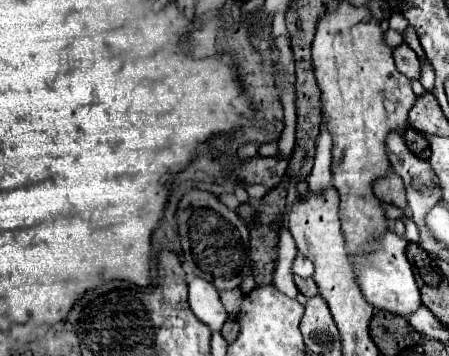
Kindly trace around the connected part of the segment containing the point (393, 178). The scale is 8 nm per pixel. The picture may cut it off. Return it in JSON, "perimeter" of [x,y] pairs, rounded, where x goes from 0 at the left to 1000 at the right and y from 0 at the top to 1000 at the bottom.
{"perimeter":[[[869,483],[855,506],[842,506],[837,522],[833,522],[833,539],[855,573],[873,573],[891,590],[909,584],[900,517],[895,517],[895,500],[882,483]]]}

